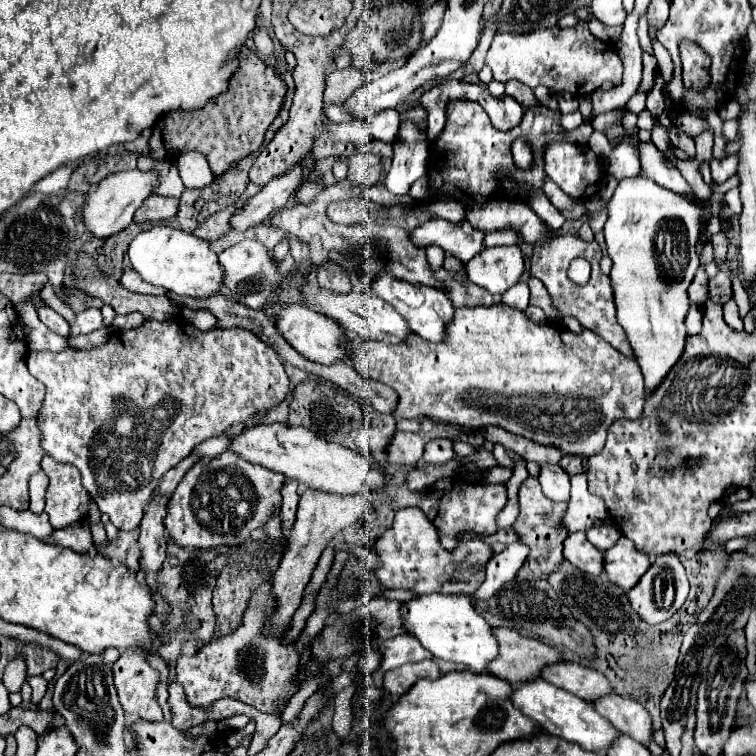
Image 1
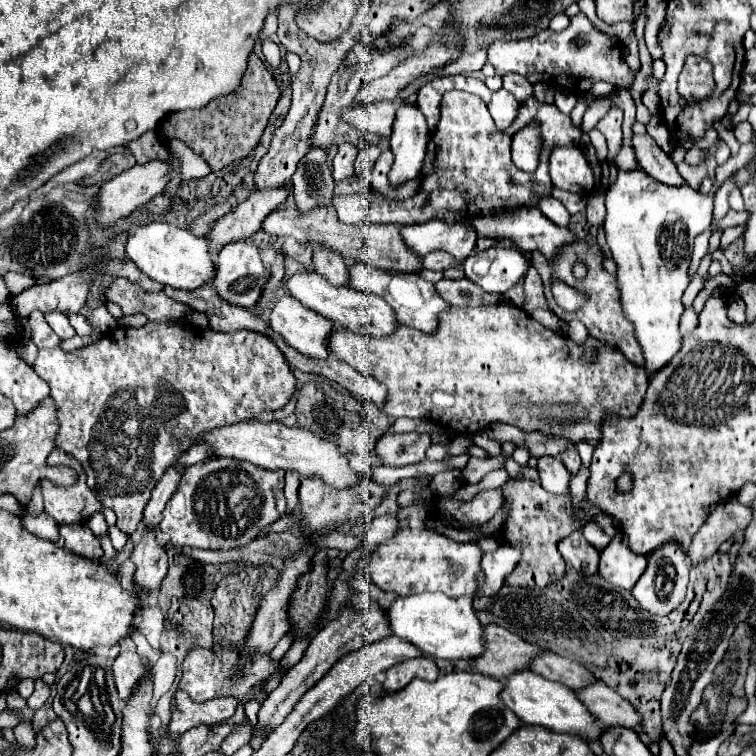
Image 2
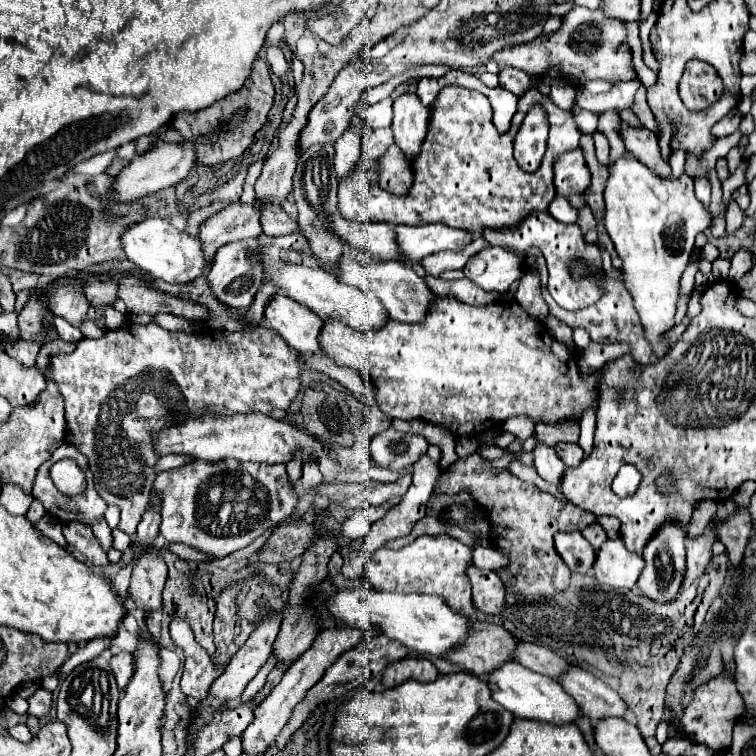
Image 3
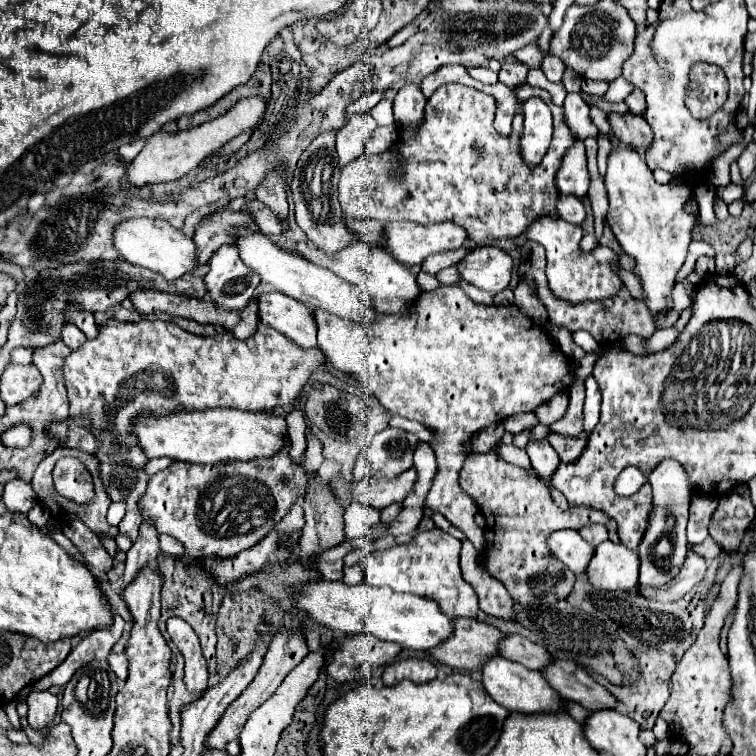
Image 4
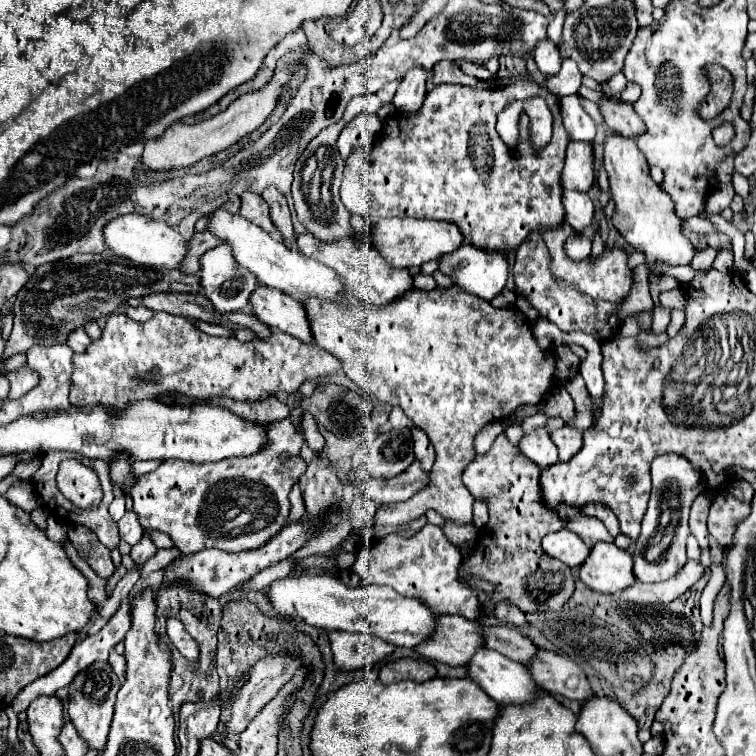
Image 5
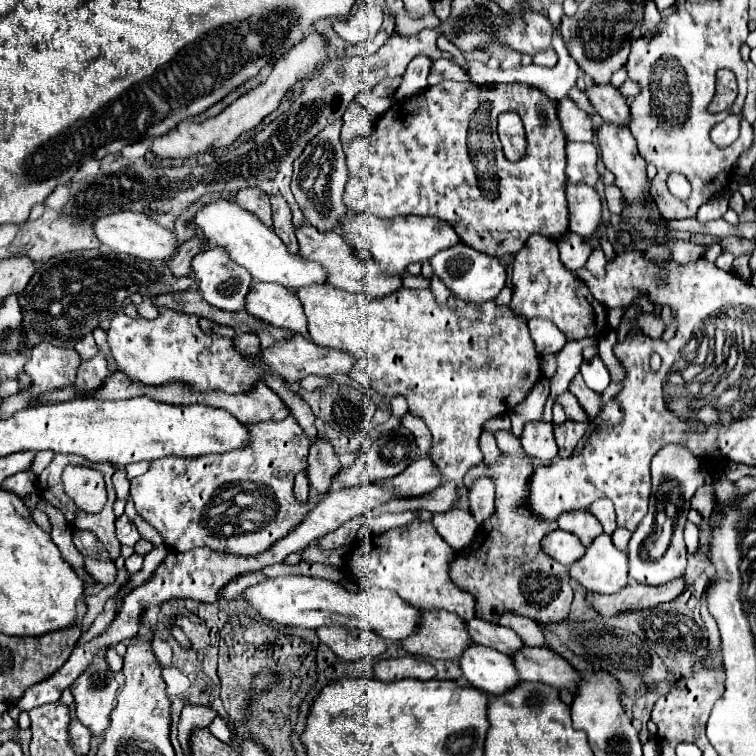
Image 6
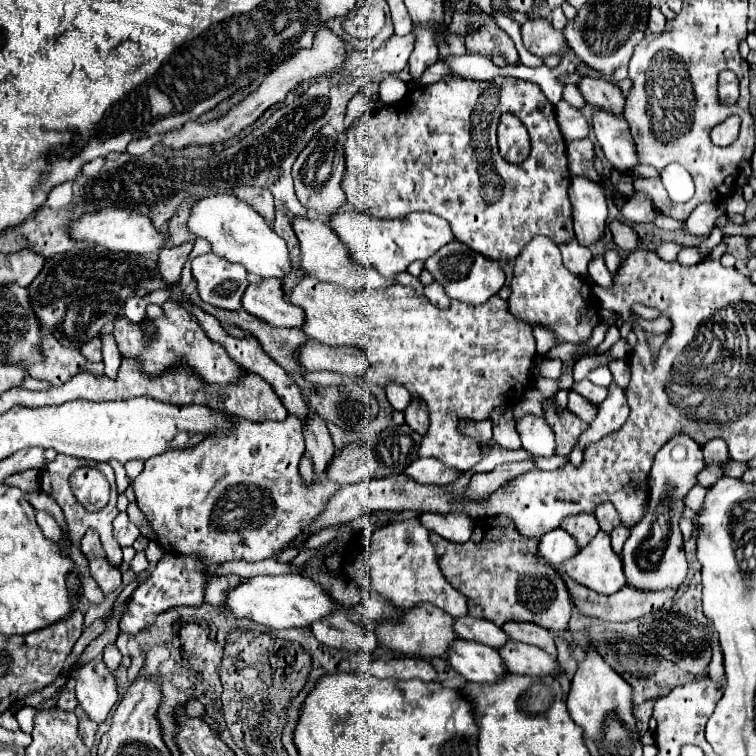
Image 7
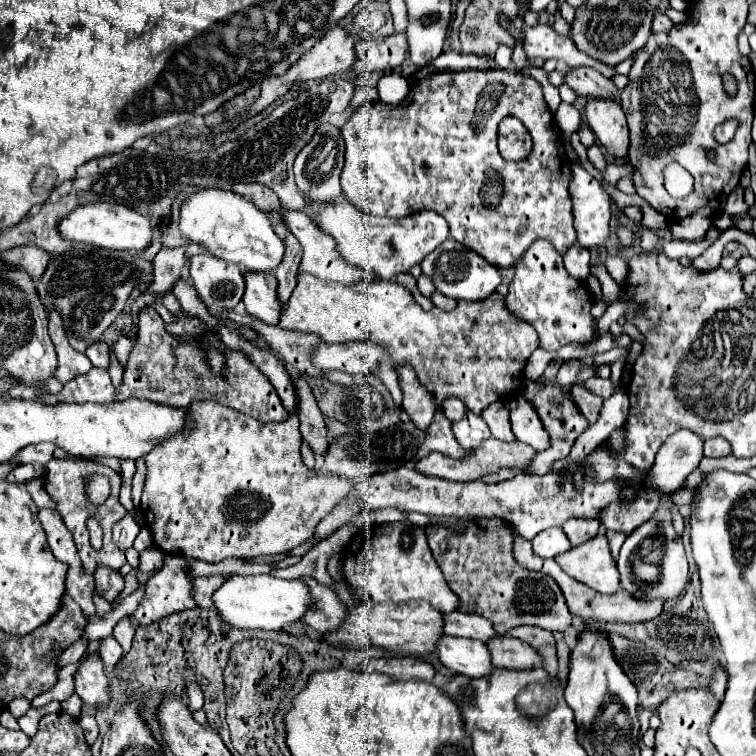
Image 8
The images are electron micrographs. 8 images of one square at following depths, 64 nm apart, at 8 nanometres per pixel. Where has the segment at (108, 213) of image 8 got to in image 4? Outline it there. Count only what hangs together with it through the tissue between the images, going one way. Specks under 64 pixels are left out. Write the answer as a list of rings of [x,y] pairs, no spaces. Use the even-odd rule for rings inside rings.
[[[128,218],[122,220],[114,228],[112,244],[120,258],[148,268],[152,272],[162,274],[166,280],[176,280],[186,272],[194,270],[196,254],[194,254],[194,240],[184,236],[180,230],[172,228],[166,220],[150,220],[150,218]]]

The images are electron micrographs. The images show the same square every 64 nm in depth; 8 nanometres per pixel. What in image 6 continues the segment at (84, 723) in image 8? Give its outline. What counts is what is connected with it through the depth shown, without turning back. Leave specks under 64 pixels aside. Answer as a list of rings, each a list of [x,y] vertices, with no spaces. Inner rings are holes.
[[[74,718],[72,724],[70,724],[70,736],[72,736],[72,744],[74,744],[76,752],[88,752],[88,750],[90,750],[92,732],[90,732],[90,728],[84,726],[78,718]]]

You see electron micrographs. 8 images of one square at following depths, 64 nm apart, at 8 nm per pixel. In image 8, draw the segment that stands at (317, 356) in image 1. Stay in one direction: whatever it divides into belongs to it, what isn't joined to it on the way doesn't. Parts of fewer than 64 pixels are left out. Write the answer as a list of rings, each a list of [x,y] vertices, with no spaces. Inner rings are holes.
[[[248,272],[244,276],[246,292],[242,302],[246,312],[266,324],[278,324],[282,310],[278,302],[276,278],[266,272]]]

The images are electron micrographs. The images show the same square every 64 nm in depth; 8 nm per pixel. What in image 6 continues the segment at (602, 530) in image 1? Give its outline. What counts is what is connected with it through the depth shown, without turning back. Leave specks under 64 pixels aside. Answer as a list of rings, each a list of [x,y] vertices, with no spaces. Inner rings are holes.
[[[568,512],[568,514],[560,516],[558,526],[562,530],[568,530],[568,532],[576,534],[584,546],[592,544],[592,540],[602,532],[600,522],[590,512]]]

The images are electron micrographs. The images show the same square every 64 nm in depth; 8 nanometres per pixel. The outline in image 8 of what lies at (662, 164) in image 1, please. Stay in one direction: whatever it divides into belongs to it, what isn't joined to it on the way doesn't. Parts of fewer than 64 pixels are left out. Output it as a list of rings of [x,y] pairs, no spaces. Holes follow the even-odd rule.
[[[570,68],[568,74],[564,76],[564,82],[578,92],[580,96],[600,96],[600,98],[618,98],[620,90],[612,84],[610,78],[602,76],[598,70],[594,68]]]

